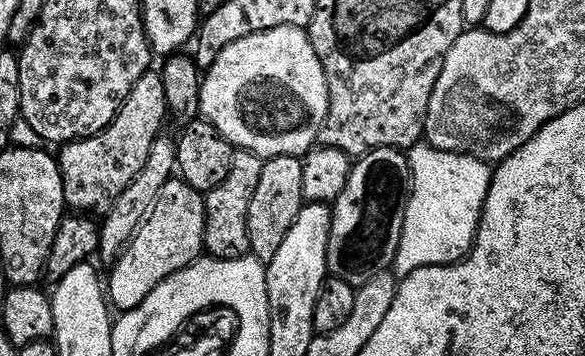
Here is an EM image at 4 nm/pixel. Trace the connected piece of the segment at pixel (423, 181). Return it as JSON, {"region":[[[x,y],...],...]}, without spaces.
{"region":[[[428,142],[414,144],[407,155],[411,187],[392,267],[398,277],[419,270],[419,266],[455,264],[465,259],[477,237],[477,223],[487,198],[491,175],[490,165],[478,156],[439,150]]]}

